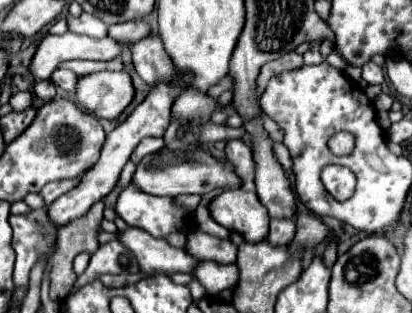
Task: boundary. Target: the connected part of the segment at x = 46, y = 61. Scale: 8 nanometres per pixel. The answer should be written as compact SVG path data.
M74 32L62 36L44 36L40 42L30 70L38 80L48 80L50 74L66 60L114 60L122 54L122 44L114 38L90 38Z

